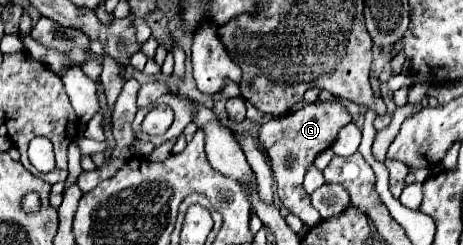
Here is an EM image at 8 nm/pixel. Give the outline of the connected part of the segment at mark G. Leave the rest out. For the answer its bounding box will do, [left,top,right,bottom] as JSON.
[260,96,352,228]

